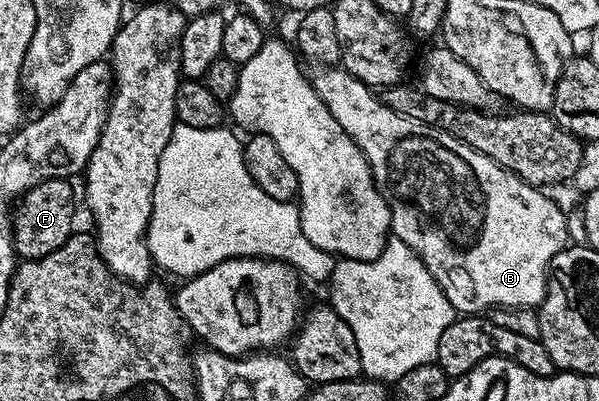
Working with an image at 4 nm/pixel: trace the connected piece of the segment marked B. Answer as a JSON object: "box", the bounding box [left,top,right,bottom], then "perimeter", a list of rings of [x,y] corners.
{"box":[310,65,569,317],"perimeter":[[[341,65],[319,67],[316,72],[316,75],[310,76],[310,81],[317,97],[321,97],[321,101],[325,101],[329,113],[333,113],[333,117],[337,117],[337,123],[341,125],[341,129],[345,129],[351,140],[363,150],[363,156],[369,161],[375,182],[386,194],[387,204],[391,206],[391,231],[394,238],[403,241],[428,267],[429,273],[436,279],[437,285],[444,291],[445,297],[452,303],[456,312],[467,317],[475,317],[480,313],[490,312],[493,307],[538,308],[539,304],[543,302],[543,298],[547,296],[547,281],[553,257],[569,243],[567,219],[563,216],[562,209],[547,196],[547,193],[538,187],[532,187],[523,179],[518,179],[514,173],[506,171],[504,167],[497,165],[489,157],[482,155],[480,151],[475,151],[469,145],[465,145],[457,137],[436,127],[430,127],[428,123],[410,119],[401,113],[393,113],[393,109],[386,107],[382,98],[372,88],[365,86],[360,79],[353,77],[353,73],[349,73]]]}

